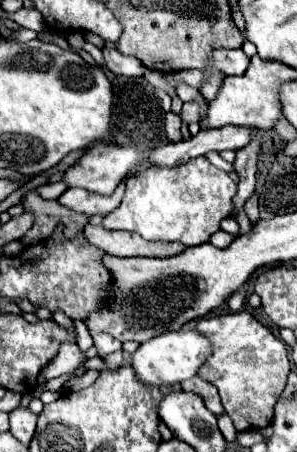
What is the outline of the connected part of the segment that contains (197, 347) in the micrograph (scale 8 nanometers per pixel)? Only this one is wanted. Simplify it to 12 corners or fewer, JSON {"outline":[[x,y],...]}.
{"outline":[[170,330],[132,354],[156,386],[192,378],[210,354],[202,332]]}

